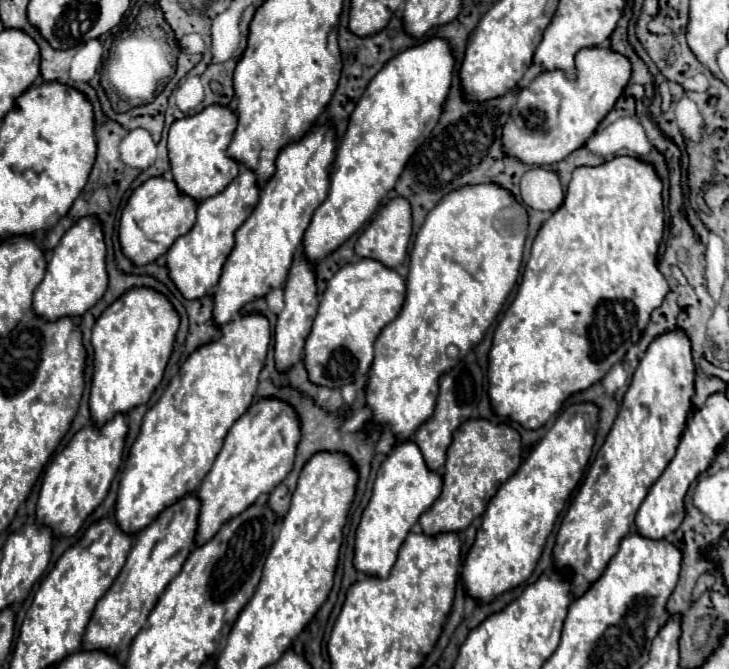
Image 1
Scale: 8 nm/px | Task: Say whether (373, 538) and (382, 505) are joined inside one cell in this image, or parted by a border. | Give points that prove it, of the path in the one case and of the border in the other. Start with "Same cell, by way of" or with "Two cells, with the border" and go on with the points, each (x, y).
Same cell, by way of (380, 522)

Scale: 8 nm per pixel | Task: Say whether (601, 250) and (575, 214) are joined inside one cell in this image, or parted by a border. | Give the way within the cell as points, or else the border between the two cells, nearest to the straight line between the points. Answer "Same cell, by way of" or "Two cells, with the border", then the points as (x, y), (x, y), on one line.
Same cell, by way of (583, 234)

